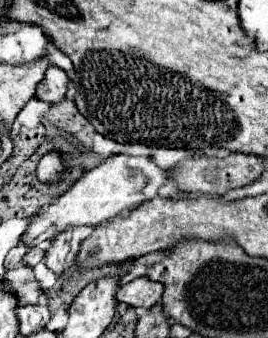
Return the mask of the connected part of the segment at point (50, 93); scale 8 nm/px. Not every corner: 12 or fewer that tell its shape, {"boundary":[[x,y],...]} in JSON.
{"boundary":[[52,65],[38,83],[36,97],[48,103],[64,99],[66,71]]}

